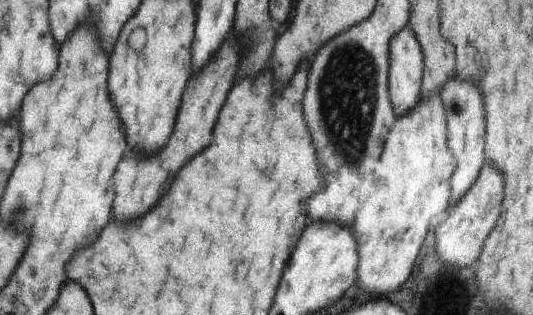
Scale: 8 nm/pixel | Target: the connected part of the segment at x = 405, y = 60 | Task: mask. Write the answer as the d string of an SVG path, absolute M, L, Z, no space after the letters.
M406 26L393 38L390 52L390 99L397 116L417 106L424 72L422 45L412 28Z

